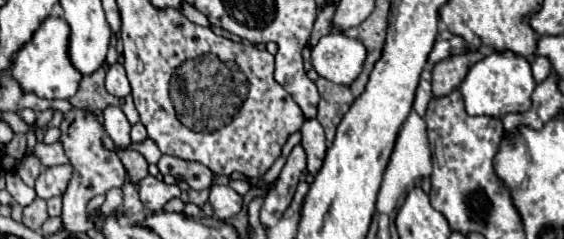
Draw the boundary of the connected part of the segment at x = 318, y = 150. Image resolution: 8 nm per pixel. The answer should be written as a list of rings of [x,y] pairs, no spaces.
[[[305,120],[301,134],[303,134],[301,144],[305,146],[305,152],[307,152],[307,170],[315,176],[319,172],[319,168],[325,160],[325,152],[327,152],[325,134],[317,120]]]

